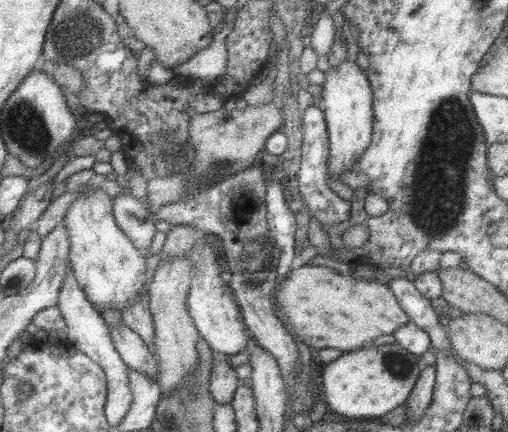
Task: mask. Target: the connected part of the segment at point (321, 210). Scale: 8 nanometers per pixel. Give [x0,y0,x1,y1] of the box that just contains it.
[299,101,353,229]

